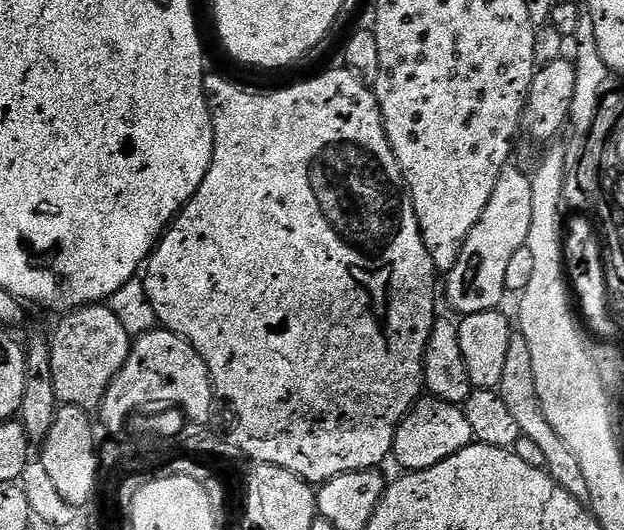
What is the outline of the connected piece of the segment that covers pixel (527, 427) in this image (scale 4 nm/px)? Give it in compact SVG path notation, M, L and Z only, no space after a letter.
M520 331L510 334L504 375L496 391L504 399L504 403L508 403L508 411L512 411L513 417L516 418L522 436L532 439L532 443L537 443L540 451L544 451L545 470L550 478L560 487L564 487L568 495L572 495L577 501L585 502L590 496L588 479L584 479L584 471L580 471L580 459L576 459L576 455L568 451L564 439L556 435L552 423L548 423L548 419L542 413L542 404L536 395L536 371L532 371L532 350L528 348L528 339L524 339Z

